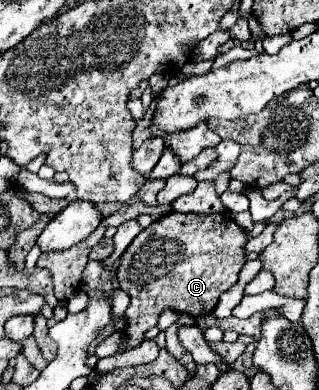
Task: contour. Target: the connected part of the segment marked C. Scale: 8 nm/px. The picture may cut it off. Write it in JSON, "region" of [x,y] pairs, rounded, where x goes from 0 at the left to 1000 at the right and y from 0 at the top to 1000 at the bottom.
{"region":[[[530,546],[498,567],[473,572],[448,587],[379,654],[379,679],[367,695],[373,736],[404,751],[411,782],[392,797],[398,813],[398,874],[392,895],[429,890],[455,869],[455,849],[492,833],[492,813],[511,792],[549,792],[561,803],[586,803],[599,813],[655,808],[687,772],[687,756],[724,741],[743,726],[743,705],[768,679],[768,644],[762,623],[774,618],[774,597],[730,567],[730,556],[705,546]]]}

